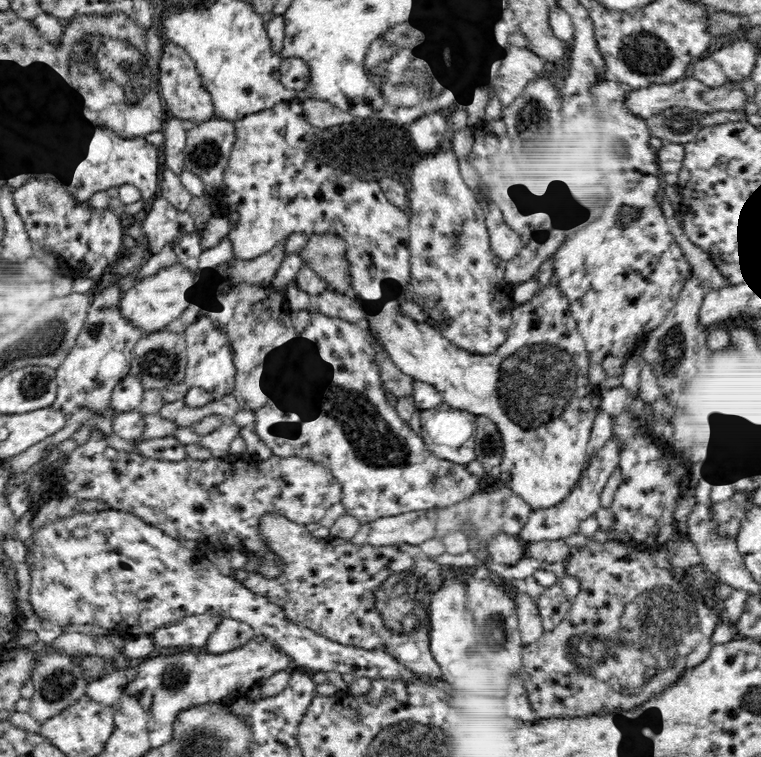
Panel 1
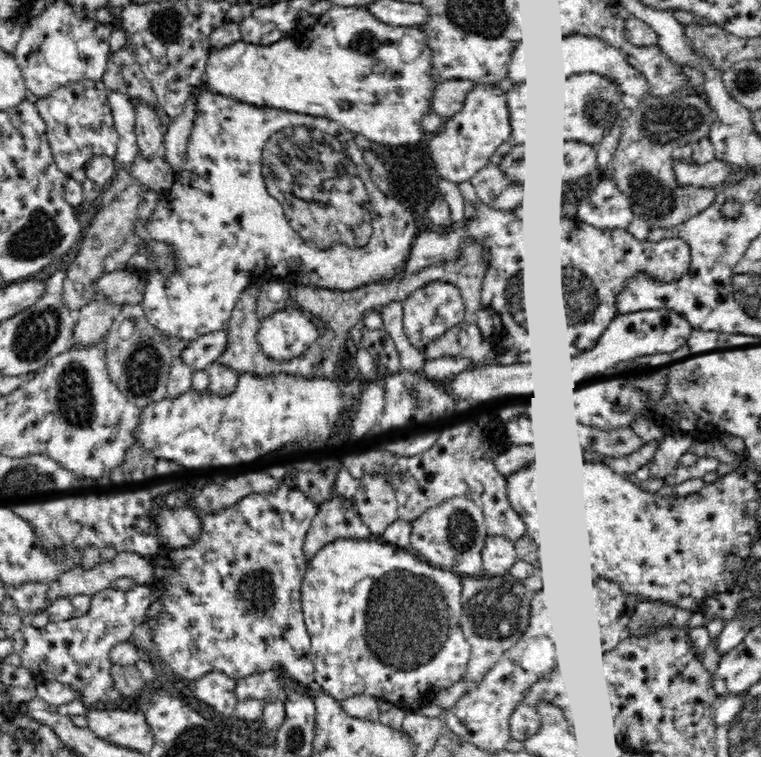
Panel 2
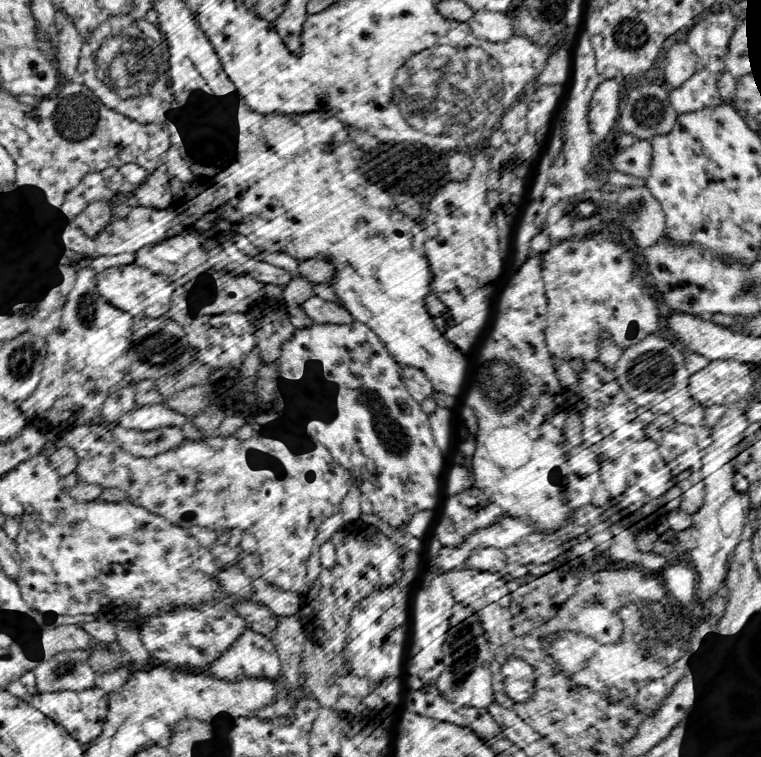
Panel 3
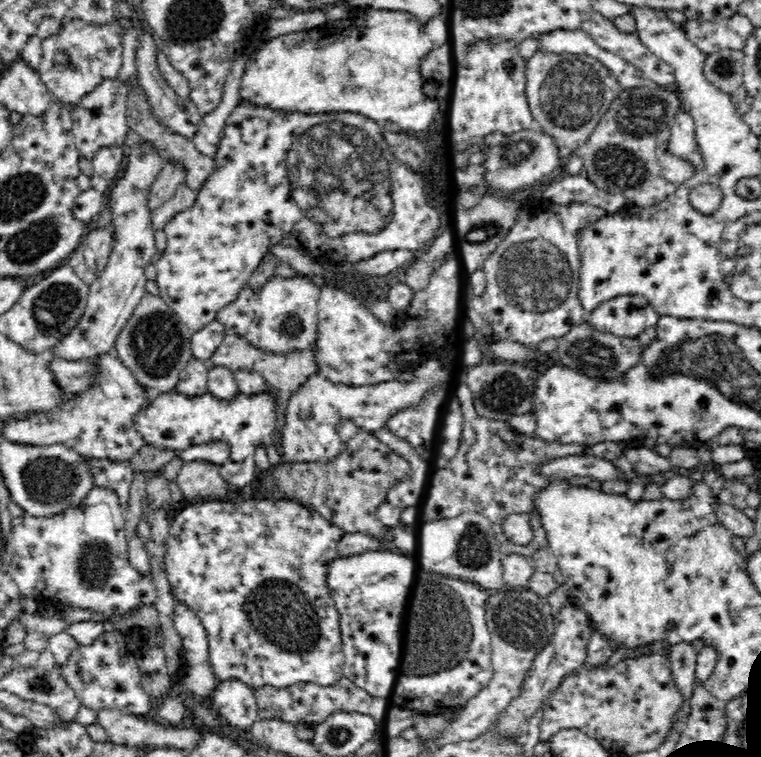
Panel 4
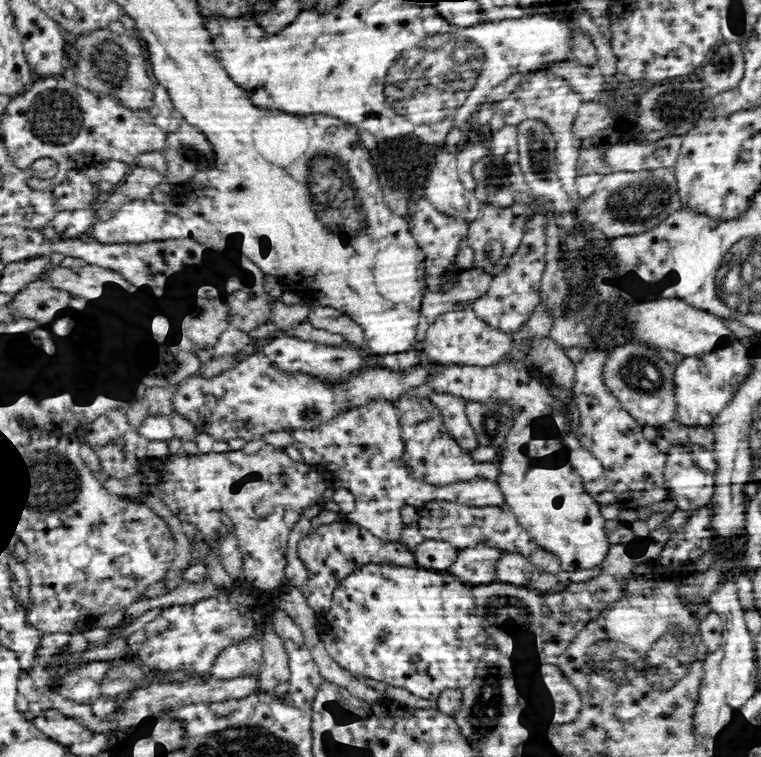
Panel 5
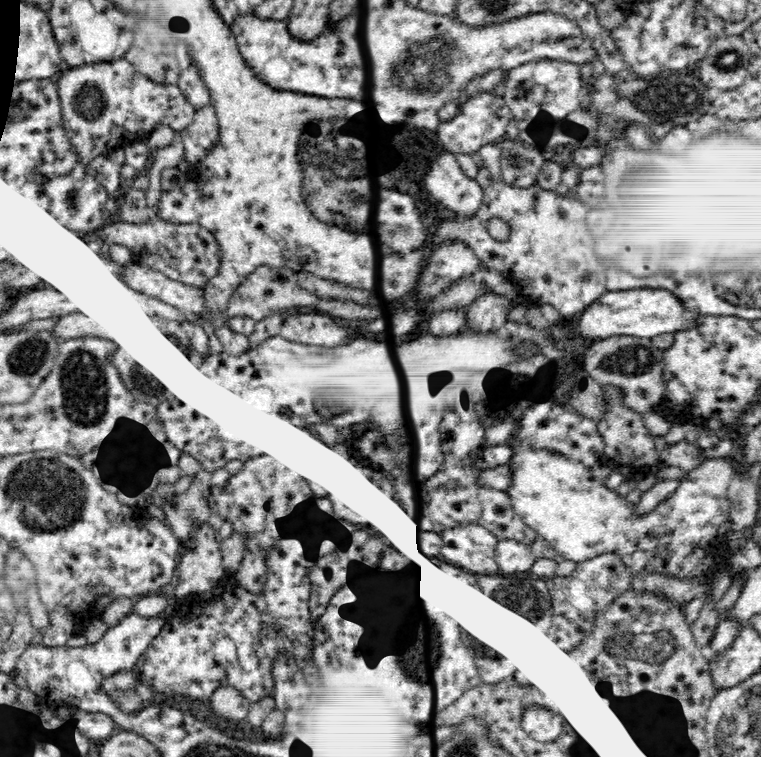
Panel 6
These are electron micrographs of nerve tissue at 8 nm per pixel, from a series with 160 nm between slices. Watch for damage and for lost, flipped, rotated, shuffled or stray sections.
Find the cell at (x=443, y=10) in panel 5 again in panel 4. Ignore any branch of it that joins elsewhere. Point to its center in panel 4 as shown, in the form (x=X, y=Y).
(x=422, y=6)

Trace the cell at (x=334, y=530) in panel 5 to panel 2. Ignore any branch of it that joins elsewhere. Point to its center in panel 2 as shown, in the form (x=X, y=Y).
(x=335, y=519)

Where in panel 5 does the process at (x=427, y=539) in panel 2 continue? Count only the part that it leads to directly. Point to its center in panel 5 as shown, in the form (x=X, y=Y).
(x=476, y=565)

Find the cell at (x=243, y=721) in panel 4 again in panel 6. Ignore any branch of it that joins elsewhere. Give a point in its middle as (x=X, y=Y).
(x=228, y=702)

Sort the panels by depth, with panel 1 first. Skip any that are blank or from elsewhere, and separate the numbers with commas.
1, 3, 5, 6, 2, 4

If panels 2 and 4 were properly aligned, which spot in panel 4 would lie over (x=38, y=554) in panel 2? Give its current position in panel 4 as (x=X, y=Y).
(x=65, y=569)

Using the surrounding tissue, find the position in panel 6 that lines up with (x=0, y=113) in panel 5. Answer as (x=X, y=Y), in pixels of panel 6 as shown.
(x=30, y=96)

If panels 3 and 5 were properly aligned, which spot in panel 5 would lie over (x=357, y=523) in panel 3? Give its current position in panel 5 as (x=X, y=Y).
(x=333, y=525)

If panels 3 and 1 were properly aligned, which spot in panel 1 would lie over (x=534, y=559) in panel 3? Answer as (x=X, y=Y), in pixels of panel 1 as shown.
(x=559, y=559)

